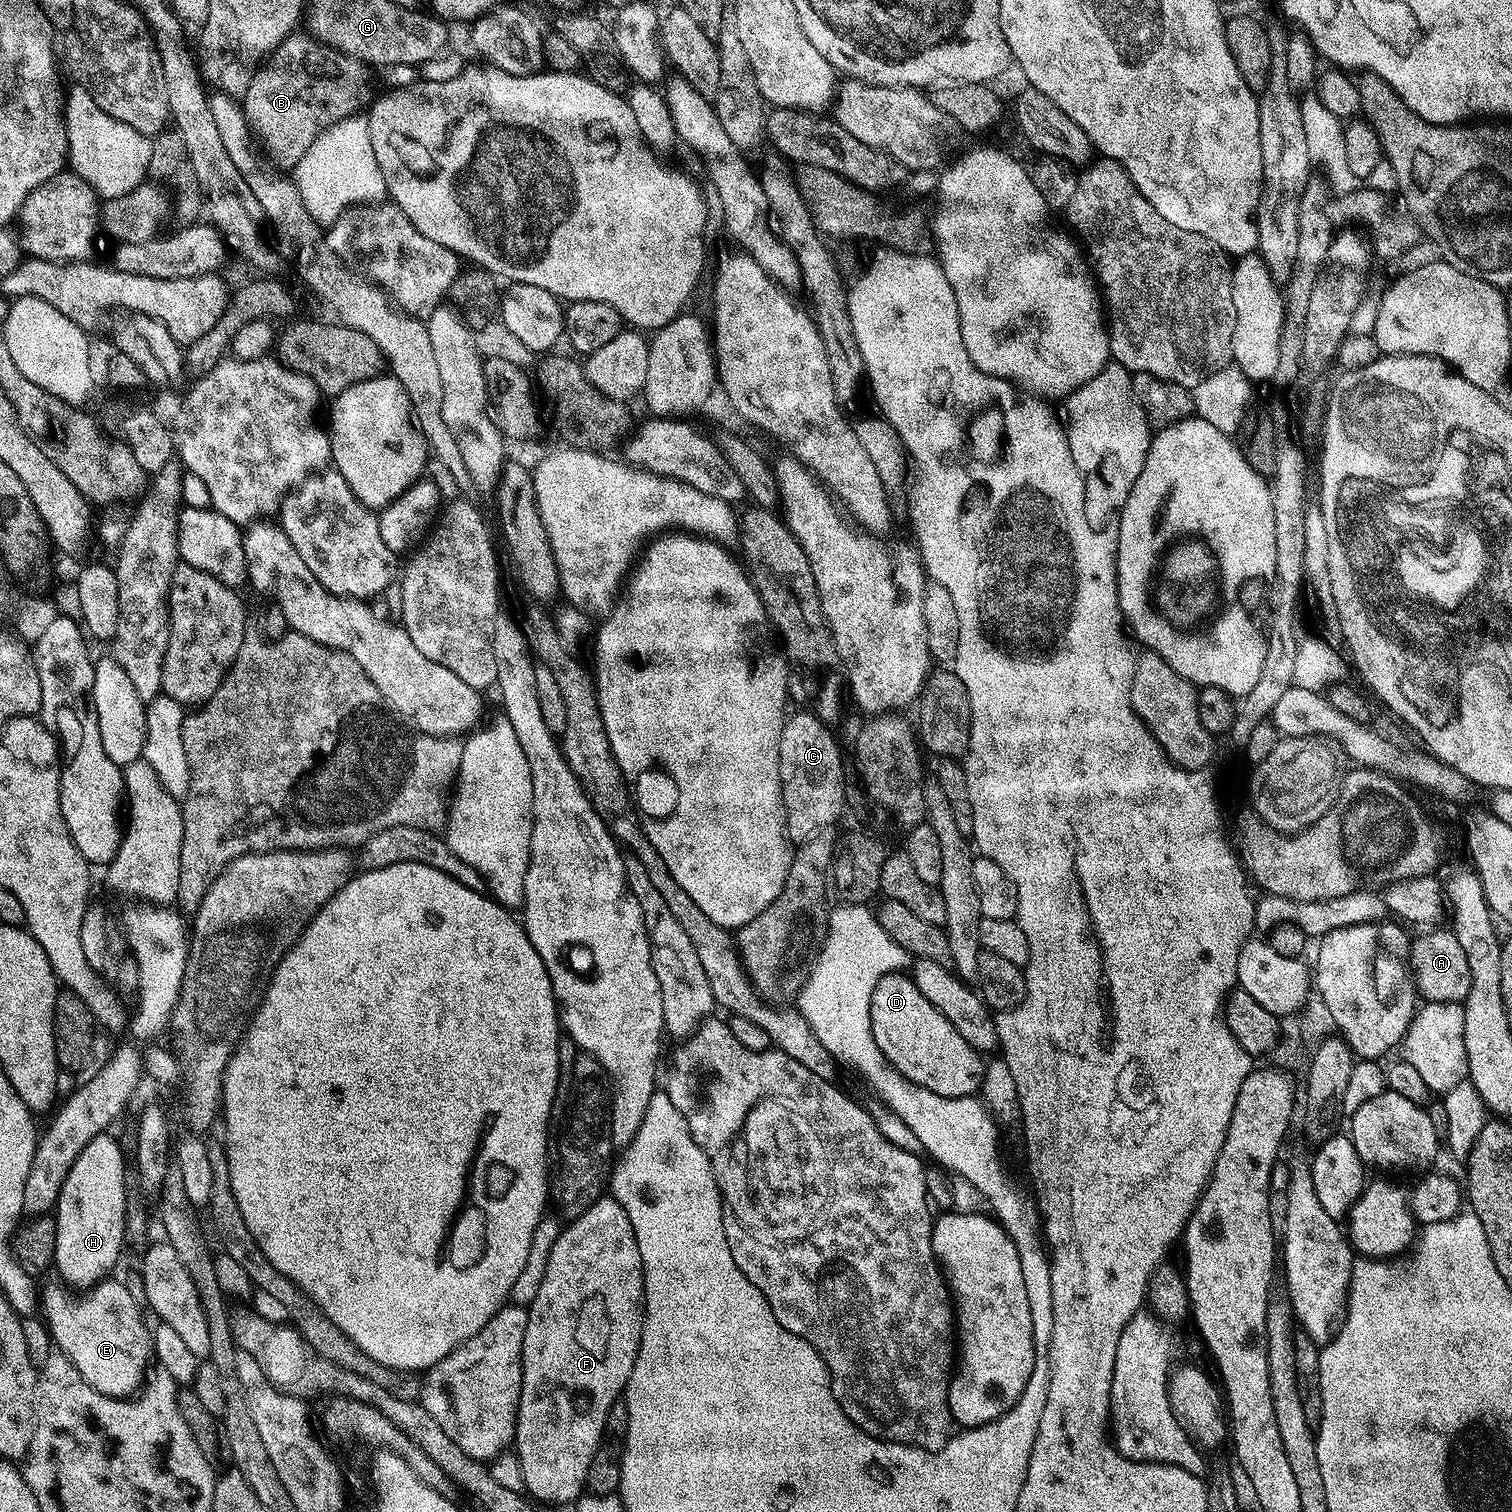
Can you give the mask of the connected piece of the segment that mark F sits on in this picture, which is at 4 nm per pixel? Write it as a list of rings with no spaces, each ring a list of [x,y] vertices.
[[[605,1194],[595,1200],[581,1216],[569,1219],[561,1227],[558,1242],[554,1242],[554,1250],[548,1252],[546,1274],[542,1274],[542,1286],[538,1286],[538,1294],[534,1294],[531,1304],[527,1305],[528,1321],[522,1338],[522,1390],[520,1391],[520,1405],[516,1411],[516,1439],[514,1451],[522,1462],[522,1478],[524,1479],[524,1492],[533,1501],[544,1504],[567,1504],[577,1501],[585,1491],[586,1470],[590,1470],[590,1458],[594,1458],[594,1450],[600,1445],[596,1436],[544,1436],[544,1444],[540,1444],[540,1492],[536,1492],[536,1388],[616,1388],[623,1393],[630,1378],[630,1370],[634,1370],[634,1362],[638,1358],[638,1346],[644,1329],[644,1271],[642,1270],[642,1254],[638,1254],[638,1238],[634,1238],[634,1226],[630,1226],[630,1218],[626,1218],[626,1210],[611,1194]]]

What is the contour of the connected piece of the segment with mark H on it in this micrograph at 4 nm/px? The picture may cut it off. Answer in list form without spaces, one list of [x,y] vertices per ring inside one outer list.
[[[112,1134],[95,1136],[86,1142],[86,1150],[78,1154],[74,1166],[70,1166],[54,1209],[57,1232],[54,1268],[60,1271],[69,1289],[96,1287],[119,1262],[120,1251],[126,1248],[125,1205],[124,1152]]]

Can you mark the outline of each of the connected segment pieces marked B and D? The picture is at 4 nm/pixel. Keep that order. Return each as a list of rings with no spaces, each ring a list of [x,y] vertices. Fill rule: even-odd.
[[[310,34],[298,35],[288,35],[260,64],[242,97],[244,116],[248,119],[248,130],[254,137],[255,143],[264,147],[269,160],[267,163],[277,164],[278,167],[288,170],[295,169],[321,129],[337,120],[344,120],[347,116],[359,113],[360,96],[368,92],[369,69],[361,61],[339,52],[337,48],[327,48]]]
[[[899,971],[888,973],[874,986],[874,994],[870,998],[870,1026],[874,1034],[874,1042],[878,1042],[878,1050],[882,1050],[884,1057],[897,1068],[903,1076],[910,1078],[918,1086],[930,1090],[934,1094],[942,1094],[950,1098],[959,1096],[976,1096],[980,1091],[980,1083],[984,1077],[985,1057],[954,1030],[954,1026],[942,1013],[934,1010],[930,1002],[918,990],[911,975],[901,974]]]

